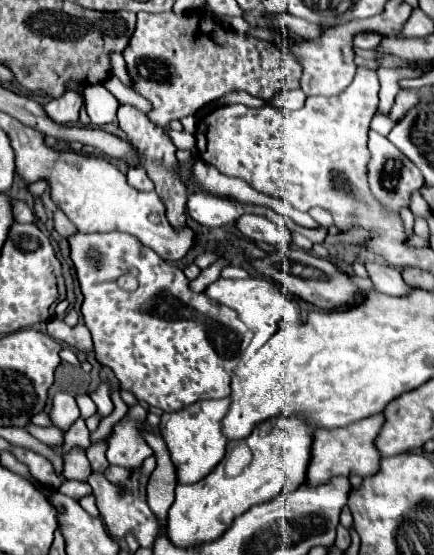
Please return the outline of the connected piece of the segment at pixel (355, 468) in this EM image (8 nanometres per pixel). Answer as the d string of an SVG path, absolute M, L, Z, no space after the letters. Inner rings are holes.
M383 414L369 416L367 420L359 420L359 424L349 424L347 428L325 430L319 428L313 434L313 448L311 448L311 462L307 466L307 480L305 484L325 484L333 476L371 476L379 470L381 456L373 444L379 428L383 424Z

